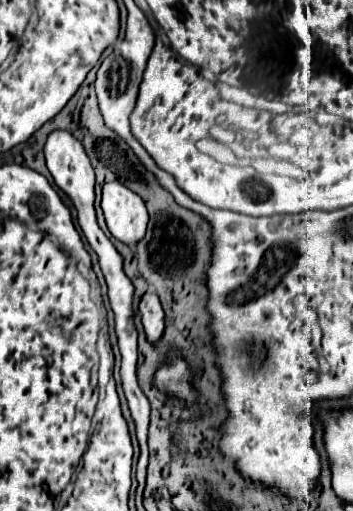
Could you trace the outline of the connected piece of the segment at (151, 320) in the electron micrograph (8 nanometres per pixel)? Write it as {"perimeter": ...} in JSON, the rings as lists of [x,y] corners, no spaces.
{"perimeter":[[[147,291],[139,301],[139,313],[141,321],[147,333],[149,341],[157,341],[163,333],[163,309],[159,303],[159,297],[153,291]]]}

